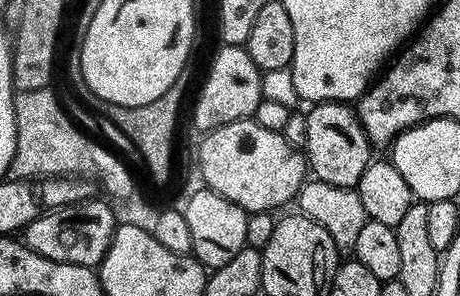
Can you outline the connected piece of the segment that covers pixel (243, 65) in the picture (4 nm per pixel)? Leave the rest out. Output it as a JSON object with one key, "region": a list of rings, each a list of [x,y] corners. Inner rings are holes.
{"region":[[[222,45],[210,61],[210,70],[206,73],[206,82],[194,101],[194,125],[199,134],[205,135],[211,129],[218,129],[233,121],[245,121],[253,118],[256,107],[264,99],[262,93],[264,74],[252,63],[252,55],[241,45]]]}

